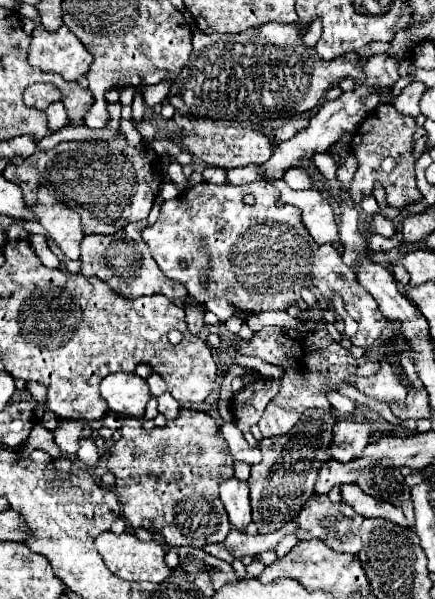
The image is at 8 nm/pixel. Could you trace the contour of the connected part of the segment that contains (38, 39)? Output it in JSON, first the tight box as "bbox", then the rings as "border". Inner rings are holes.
{"bbox":[28,24,92,82],"border":[[[38,24],[32,32],[28,62],[32,68],[60,74],[66,82],[76,82],[80,76],[88,74],[92,54],[68,26],[60,26],[58,32],[48,32]]]}

